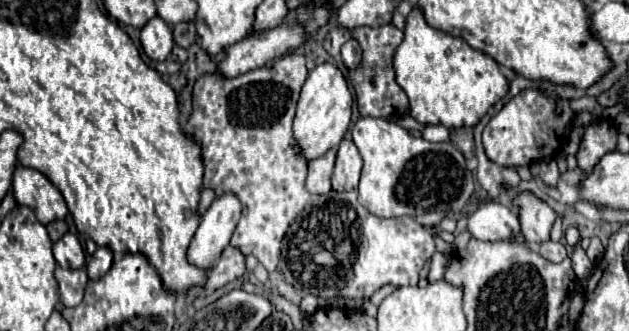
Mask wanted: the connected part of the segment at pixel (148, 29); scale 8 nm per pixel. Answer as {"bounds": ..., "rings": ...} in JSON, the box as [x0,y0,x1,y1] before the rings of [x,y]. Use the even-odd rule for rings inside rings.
{"bounds":[141,16,173,60],"rings":[[[155,16],[141,28],[141,46],[151,60],[165,60],[173,48],[173,32],[169,24]]]}

